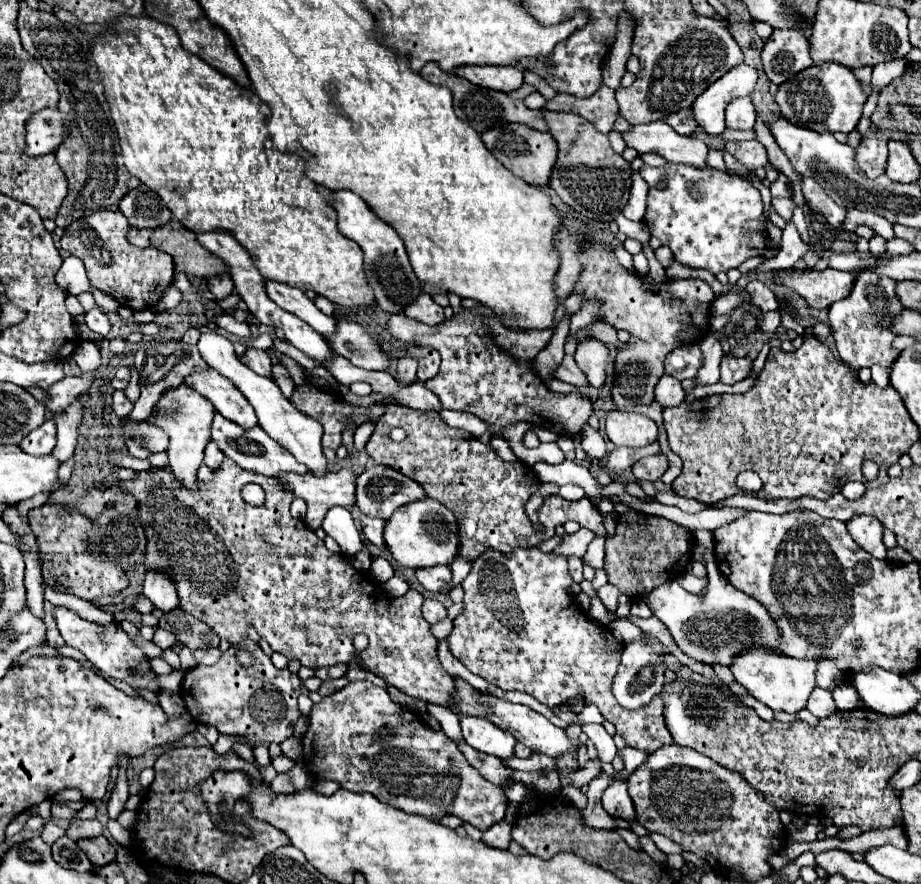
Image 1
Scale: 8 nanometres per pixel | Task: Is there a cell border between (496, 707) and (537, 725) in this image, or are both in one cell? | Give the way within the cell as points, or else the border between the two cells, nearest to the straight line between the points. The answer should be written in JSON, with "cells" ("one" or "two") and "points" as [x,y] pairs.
{"cells":"one","points":[[509,715]]}

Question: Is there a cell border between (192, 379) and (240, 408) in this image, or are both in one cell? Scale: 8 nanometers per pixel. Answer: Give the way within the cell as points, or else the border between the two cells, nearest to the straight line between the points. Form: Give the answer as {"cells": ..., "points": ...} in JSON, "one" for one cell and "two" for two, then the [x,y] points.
{"cells":"one","points":[[216,396]]}

